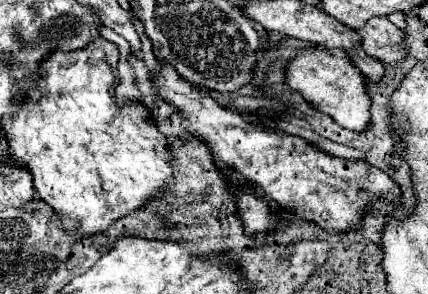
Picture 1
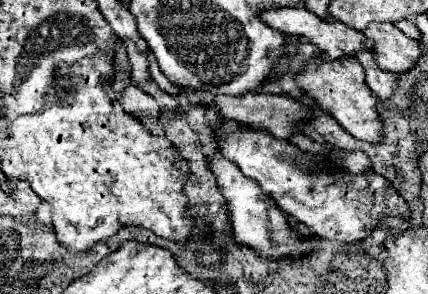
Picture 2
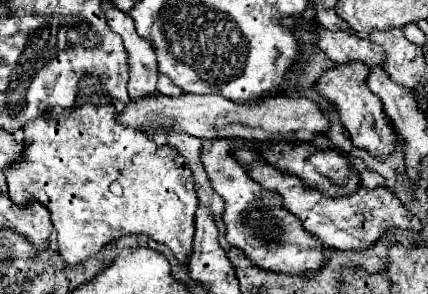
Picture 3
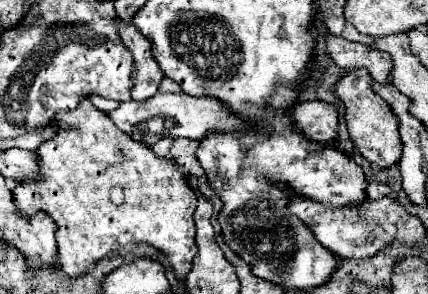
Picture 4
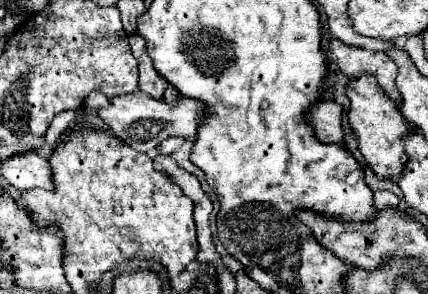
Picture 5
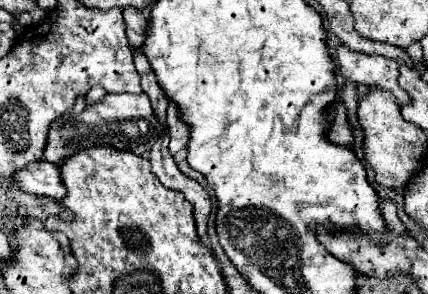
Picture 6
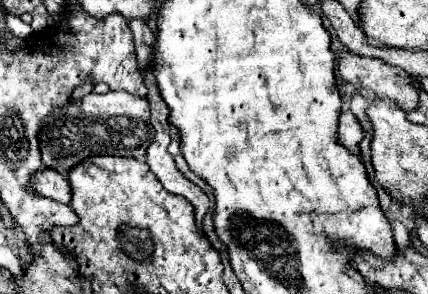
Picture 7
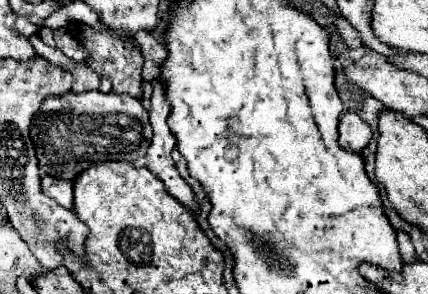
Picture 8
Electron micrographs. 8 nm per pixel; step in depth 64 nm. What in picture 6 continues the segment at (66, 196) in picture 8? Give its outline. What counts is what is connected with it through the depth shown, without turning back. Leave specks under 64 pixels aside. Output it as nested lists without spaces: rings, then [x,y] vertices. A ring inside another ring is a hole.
[[[38,160],[36,164],[28,164],[28,168],[22,168],[12,176],[16,180],[16,186],[20,186],[26,194],[44,194],[50,198],[64,198],[66,188],[60,180],[60,172],[54,164],[48,164],[46,160]]]

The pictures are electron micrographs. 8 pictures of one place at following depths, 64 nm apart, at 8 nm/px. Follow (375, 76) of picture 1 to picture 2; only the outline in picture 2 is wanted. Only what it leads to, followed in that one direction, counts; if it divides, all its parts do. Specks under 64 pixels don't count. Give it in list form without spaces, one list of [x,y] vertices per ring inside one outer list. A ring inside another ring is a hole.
[[[364,60],[364,70],[366,70],[366,84],[378,98],[388,98],[396,90],[396,76],[392,72],[384,72],[378,68],[378,64],[370,60]]]

